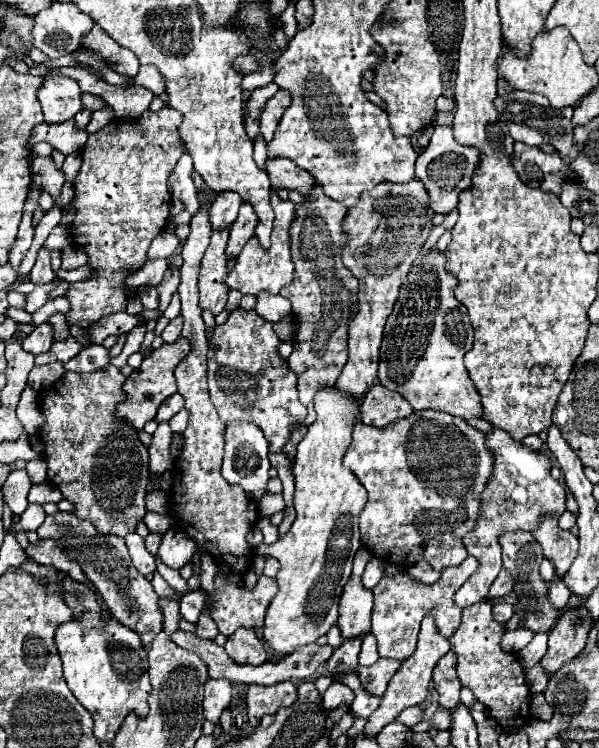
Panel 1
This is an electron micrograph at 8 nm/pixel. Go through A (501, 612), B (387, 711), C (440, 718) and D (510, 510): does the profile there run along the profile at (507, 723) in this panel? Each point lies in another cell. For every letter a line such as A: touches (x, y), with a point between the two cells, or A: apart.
A: touches (493, 617)
B: touches (449, 643)
C: apart
D: touches (474, 603)

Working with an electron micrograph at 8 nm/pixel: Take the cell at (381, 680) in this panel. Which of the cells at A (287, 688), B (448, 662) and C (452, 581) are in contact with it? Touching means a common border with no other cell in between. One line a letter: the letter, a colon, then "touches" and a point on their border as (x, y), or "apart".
A: apart
B: apart
C: touches (391, 658)

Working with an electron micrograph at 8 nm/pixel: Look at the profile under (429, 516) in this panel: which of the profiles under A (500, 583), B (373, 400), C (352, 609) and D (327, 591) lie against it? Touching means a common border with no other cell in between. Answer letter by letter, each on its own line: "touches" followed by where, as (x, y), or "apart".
A: apart
B: touches (386, 423)
C: touches (367, 550)
D: touches (358, 480)

